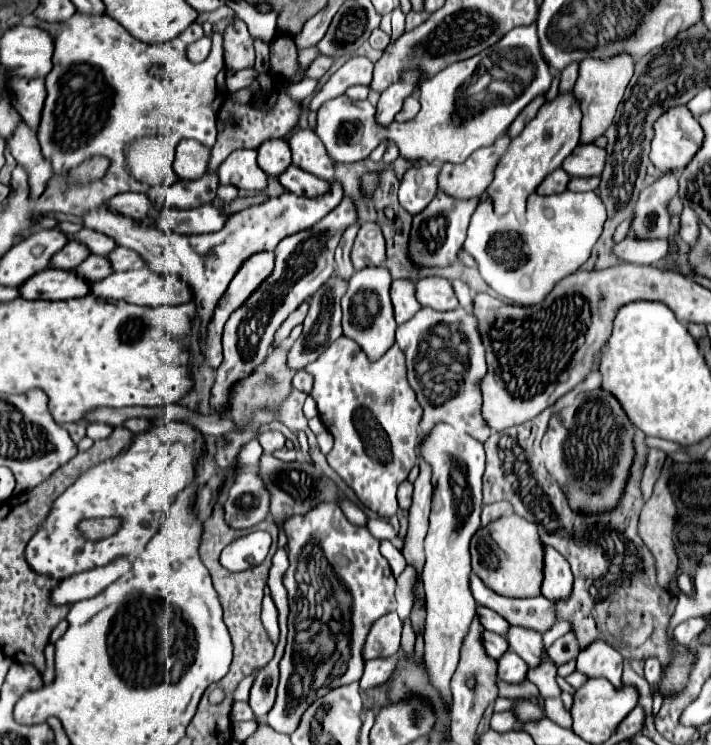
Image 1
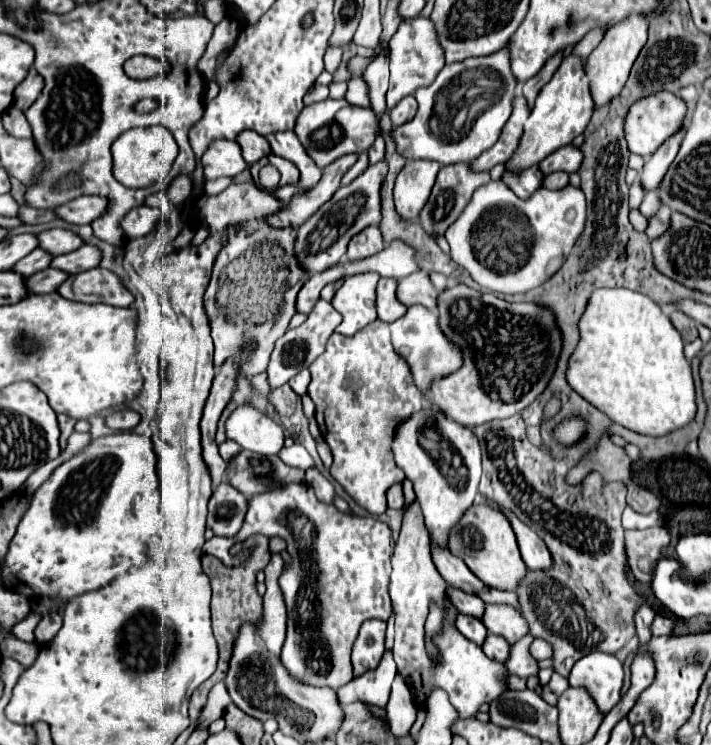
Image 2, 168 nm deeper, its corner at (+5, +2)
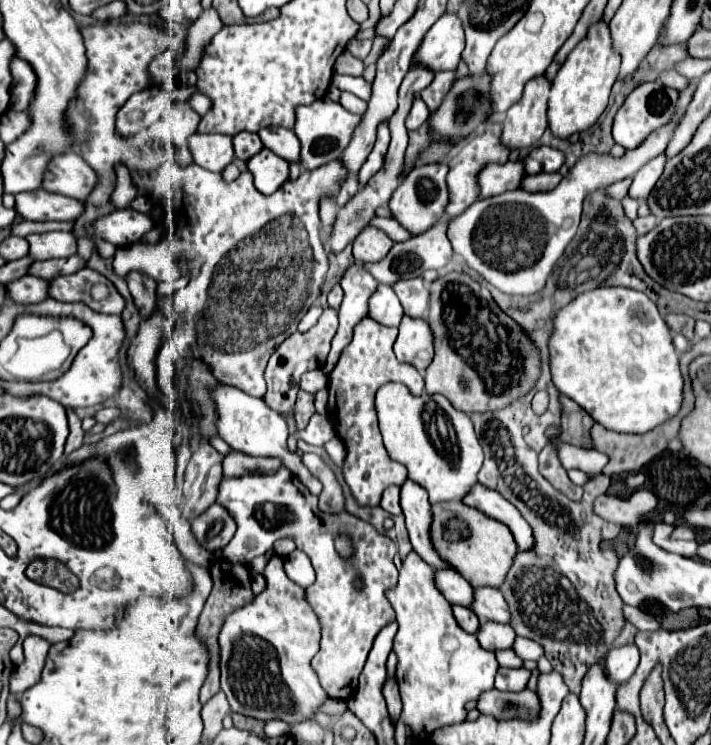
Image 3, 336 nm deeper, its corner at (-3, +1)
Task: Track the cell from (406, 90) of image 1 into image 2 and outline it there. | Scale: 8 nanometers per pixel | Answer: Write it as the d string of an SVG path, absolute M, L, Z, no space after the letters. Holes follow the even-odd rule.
M424 16L402 20L398 32L390 40L390 88L386 94L388 108L394 108L404 96L414 94L416 88L432 84L434 76L444 64L444 48L438 42L434 22Z

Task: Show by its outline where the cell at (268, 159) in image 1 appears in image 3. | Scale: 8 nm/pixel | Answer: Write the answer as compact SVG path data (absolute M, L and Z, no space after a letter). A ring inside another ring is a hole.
M242 131L242 133L238 133L232 141L234 141L236 159L242 159L242 161L248 161L248 157L254 157L254 153L260 153L260 151L264 149L258 133Z

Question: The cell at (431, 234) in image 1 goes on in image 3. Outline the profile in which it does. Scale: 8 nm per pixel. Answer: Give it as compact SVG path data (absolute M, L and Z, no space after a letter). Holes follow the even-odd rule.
M490 123L486 125L486 129L482 133L478 133L478 137L466 141L464 145L458 147L458 151L450 157L450 171L446 177L448 189L450 189L450 201L446 205L446 215L448 217L456 217L462 215L466 211L466 207L470 207L474 201L478 201L480 197L480 189L478 189L478 175L480 171L490 165L490 163L506 163L510 151L500 143L500 123Z

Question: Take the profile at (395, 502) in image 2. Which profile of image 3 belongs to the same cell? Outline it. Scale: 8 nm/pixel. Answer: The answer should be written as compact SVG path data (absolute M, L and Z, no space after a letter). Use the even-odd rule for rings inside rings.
M390 487L390 489L386 489L384 495L382 495L380 507L382 507L384 511L388 511L390 515L400 515L400 513L402 513L402 511L400 511L400 487Z

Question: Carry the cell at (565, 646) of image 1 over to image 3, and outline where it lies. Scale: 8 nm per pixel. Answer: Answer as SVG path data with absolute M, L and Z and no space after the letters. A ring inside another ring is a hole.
M516 637L512 649L518 653L518 657L522 659L534 659L538 661L544 653L542 653L542 645L538 645L536 641L530 641L530 639L524 639L524 637Z

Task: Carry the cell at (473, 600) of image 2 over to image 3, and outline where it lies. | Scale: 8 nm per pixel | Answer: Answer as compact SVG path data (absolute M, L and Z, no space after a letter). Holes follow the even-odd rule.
M452 569L436 571L436 587L452 605L470 607L470 601L474 601L474 587Z

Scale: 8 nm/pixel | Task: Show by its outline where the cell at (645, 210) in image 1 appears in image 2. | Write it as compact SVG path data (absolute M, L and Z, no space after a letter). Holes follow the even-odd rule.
M686 114L684 118L684 126L672 134L644 164L642 168L642 174L640 174L640 182L646 190L656 190L658 184L662 182L662 176L666 174L666 168L672 164L672 160L676 158L678 154L678 148L680 148L680 142L684 138L684 132L686 132L686 126L690 122L690 114Z

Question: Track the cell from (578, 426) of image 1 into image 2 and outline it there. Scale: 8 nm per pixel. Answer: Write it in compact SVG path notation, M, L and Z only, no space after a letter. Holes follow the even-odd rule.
M568 418L564 420L558 430L556 430L556 438L562 444L574 444L576 440L580 440L580 436L584 434L584 422L580 418Z

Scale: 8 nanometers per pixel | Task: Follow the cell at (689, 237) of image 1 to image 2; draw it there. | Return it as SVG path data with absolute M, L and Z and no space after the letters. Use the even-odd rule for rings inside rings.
M660 208L654 216L648 218L648 228L646 228L646 236L648 238L658 238L660 234L664 234L670 226L670 208Z

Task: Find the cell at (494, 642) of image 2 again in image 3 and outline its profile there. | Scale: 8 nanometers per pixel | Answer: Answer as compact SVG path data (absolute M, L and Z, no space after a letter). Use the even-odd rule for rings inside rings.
M482 623L478 631L478 641L484 649L488 651L498 651L498 649L512 649L516 639L514 629L510 625L500 625L500 623Z

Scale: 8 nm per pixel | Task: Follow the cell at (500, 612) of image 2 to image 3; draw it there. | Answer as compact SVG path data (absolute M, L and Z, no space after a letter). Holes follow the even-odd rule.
M476 587L474 589L474 603L470 607L480 621L494 621L494 623L508 623L510 625L510 609L506 599L498 589L492 587Z

